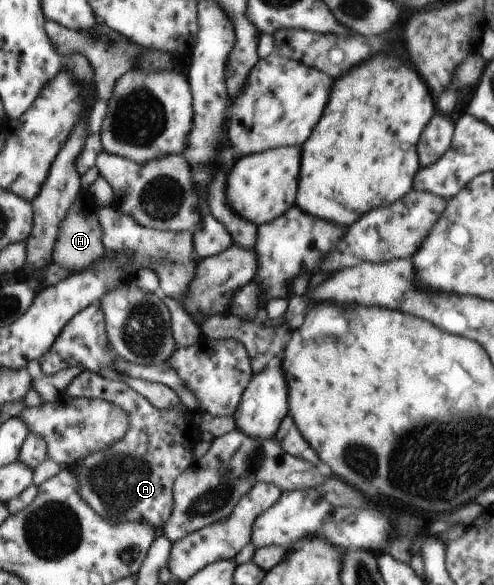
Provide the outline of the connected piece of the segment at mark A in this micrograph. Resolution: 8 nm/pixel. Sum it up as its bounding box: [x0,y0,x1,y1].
[66,371,201,529]

